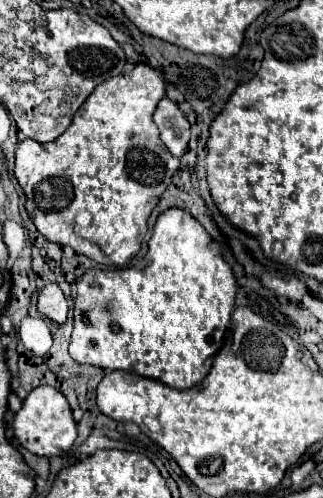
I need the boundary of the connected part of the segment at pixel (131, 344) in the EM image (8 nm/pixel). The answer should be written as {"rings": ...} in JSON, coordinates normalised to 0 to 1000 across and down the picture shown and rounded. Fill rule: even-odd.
{"rings":[[[517,420],[486,436],[486,448],[474,456],[474,476],[461,484],[461,504],[449,512],[449,520],[437,532],[415,532],[381,540],[276,540],[263,544],[238,564],[238,592],[232,592],[232,653],[226,653],[226,673],[220,673],[220,693],[214,693],[214,713],[238,725],[238,729],[276,729],[276,733],[307,733],[319,741],[381,741],[418,753],[443,753],[443,757],[467,757],[486,761],[536,781],[585,781],[616,773],[635,753],[647,749],[659,721],[672,713],[672,705],[690,695],[697,685],[697,669],[709,657],[709,641],[715,641],[715,620],[728,616],[728,584],[734,584],[734,568],[728,568],[728,552],[715,532],[690,520],[678,492],[647,476],[647,468],[628,460],[628,452],[591,436],[573,420]]]}

